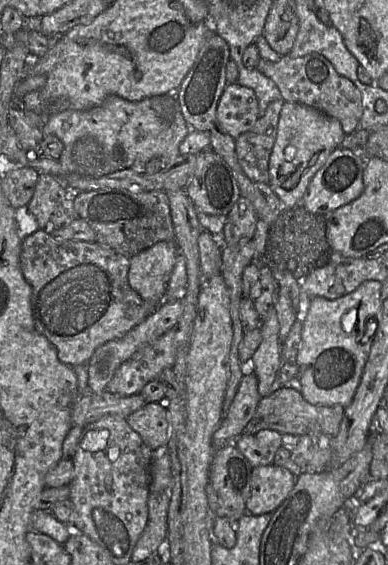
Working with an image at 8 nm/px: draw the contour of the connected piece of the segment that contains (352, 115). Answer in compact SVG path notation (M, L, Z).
M319 53L299 58L283 56L276 63L261 58L256 69L275 82L285 102L304 104L338 119L346 135L357 129L363 115L361 92L352 81L339 75L325 56Z

